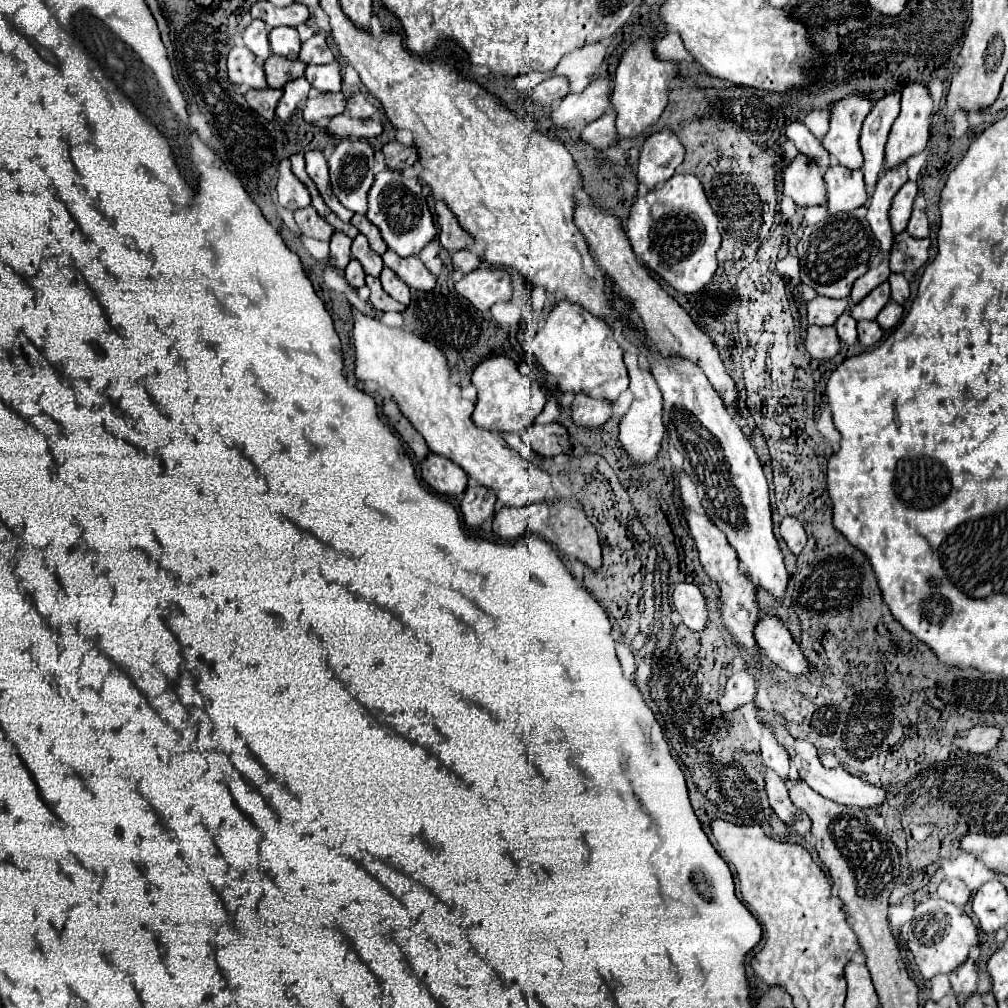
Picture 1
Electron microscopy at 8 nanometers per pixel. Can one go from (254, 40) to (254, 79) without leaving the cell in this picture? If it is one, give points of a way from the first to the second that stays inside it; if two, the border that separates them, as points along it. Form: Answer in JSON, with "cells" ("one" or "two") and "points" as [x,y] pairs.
{"cells":"two","points":[[240,42],[245,44],[245,47],[259,61],[264,62]]}

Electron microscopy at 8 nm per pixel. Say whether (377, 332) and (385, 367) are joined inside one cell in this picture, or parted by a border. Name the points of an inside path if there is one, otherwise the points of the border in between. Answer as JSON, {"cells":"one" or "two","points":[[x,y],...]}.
{"cells":"one","points":[[381,350]]}

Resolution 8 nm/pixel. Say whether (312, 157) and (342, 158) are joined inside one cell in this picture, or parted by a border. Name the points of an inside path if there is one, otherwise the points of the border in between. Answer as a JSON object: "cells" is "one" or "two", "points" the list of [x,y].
{"cells":"two","points":[[328,158],[330,182],[333,193],[341,202],[341,205],[343,205],[344,208],[349,209],[349,211],[352,211],[354,214]]}

